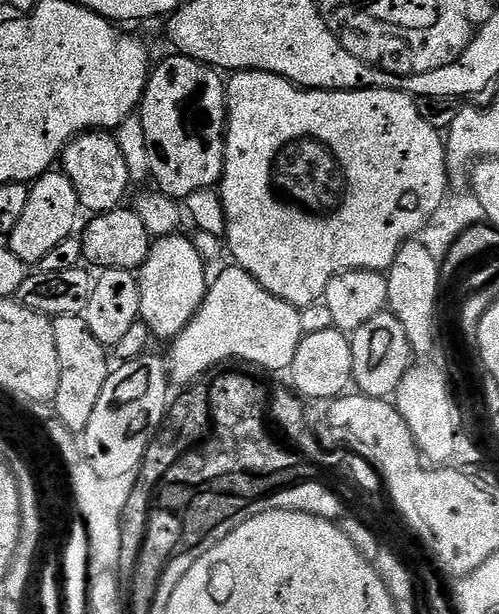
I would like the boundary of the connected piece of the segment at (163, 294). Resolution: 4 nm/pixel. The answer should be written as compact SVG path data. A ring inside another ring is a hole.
M174 233L157 239L149 250L146 261L143 262L137 273L141 321L147 324L152 330L153 337L157 339L171 340L188 326L190 320L204 302L210 285L209 277L206 276L207 265L200 254L200 250L196 247L195 241L182 235Z

